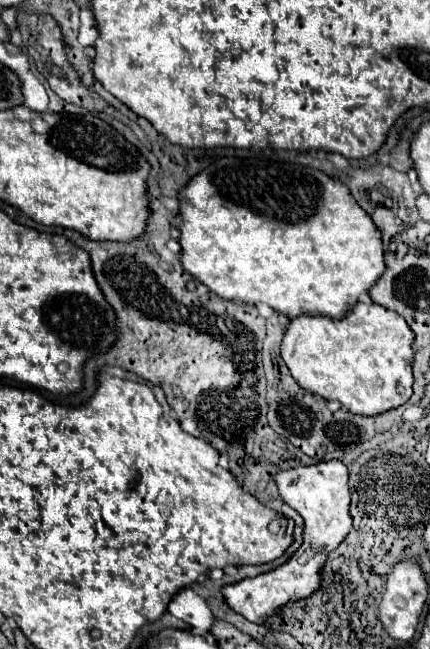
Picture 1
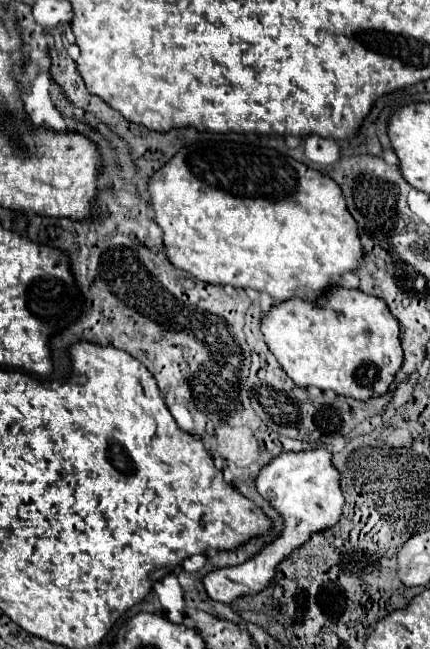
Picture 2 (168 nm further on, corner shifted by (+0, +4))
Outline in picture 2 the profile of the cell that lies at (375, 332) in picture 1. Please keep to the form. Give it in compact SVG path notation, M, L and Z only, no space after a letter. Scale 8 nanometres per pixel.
M333 287L315 303L297 297L283 301L263 317L263 335L295 385L331 389L359 401L387 395L403 365L399 321L381 299L359 289Z

